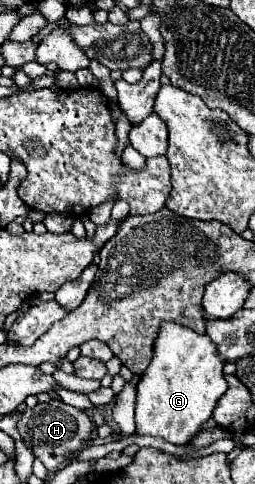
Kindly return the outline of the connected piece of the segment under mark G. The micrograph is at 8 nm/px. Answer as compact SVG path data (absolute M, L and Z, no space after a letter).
M164 323L164 327L160 327L154 339L154 357L138 383L136 431L140 435L162 437L176 445L188 443L188 439L194 433L198 433L200 425L212 417L218 399L226 393L226 379L222 367L224 367L224 359L218 355L218 349L208 339L208 335L200 335L190 327L180 327L178 323Z

